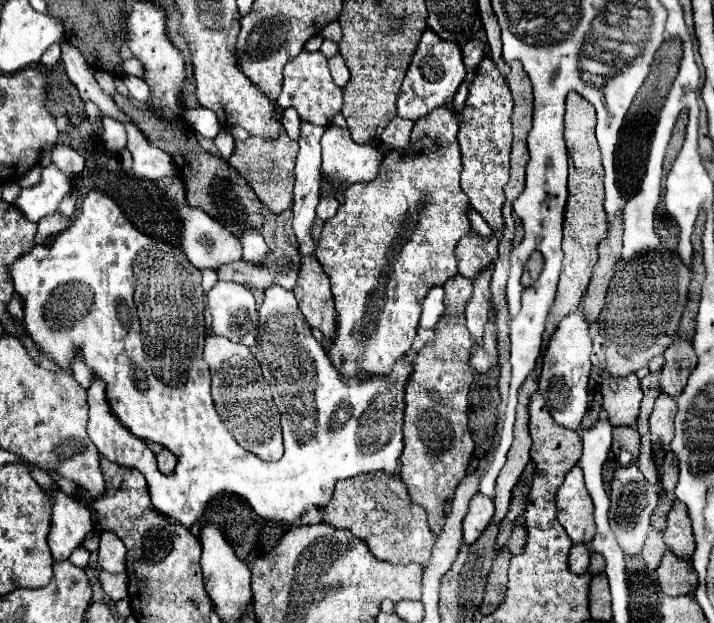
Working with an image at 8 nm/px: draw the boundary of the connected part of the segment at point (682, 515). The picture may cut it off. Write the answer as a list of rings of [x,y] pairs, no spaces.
[[[680,500],[674,502],[674,506],[668,514],[668,526],[664,530],[664,542],[682,560],[690,560],[690,556],[696,550],[696,542],[694,542],[694,534],[692,534],[692,522],[688,518],[688,510],[686,510],[684,502],[680,502]]]

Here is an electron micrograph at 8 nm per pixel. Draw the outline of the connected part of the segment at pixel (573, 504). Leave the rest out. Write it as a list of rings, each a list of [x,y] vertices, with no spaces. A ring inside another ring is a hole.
[[[574,466],[564,484],[556,494],[558,520],[572,538],[572,542],[590,542],[594,538],[594,518],[592,518],[592,498],[584,486],[580,466]]]

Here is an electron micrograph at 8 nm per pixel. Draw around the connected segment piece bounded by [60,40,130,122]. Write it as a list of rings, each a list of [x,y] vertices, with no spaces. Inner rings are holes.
[[[64,40],[60,46],[62,46],[62,64],[64,64],[64,68],[66,68],[68,78],[70,78],[70,80],[76,84],[76,88],[80,90],[80,96],[82,96],[84,100],[90,98],[90,100],[102,110],[102,114],[106,114],[106,116],[110,116],[110,118],[116,118],[116,120],[120,120],[120,122],[130,122],[130,120],[126,118],[126,114],[120,112],[120,108],[116,106],[116,102],[98,88],[98,84],[96,84],[96,80],[94,80],[94,70],[86,64],[82,52],[80,52],[76,46],[72,46],[70,42],[66,42],[66,40]]]

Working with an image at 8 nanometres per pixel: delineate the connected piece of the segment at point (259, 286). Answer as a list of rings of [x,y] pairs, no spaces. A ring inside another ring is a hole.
[[[276,228],[274,248],[264,258],[262,264],[254,264],[246,260],[224,264],[222,268],[218,268],[218,278],[224,282],[244,284],[256,290],[266,290],[274,284],[292,290],[296,286],[300,260],[302,254],[296,250],[288,234],[282,228]]]

